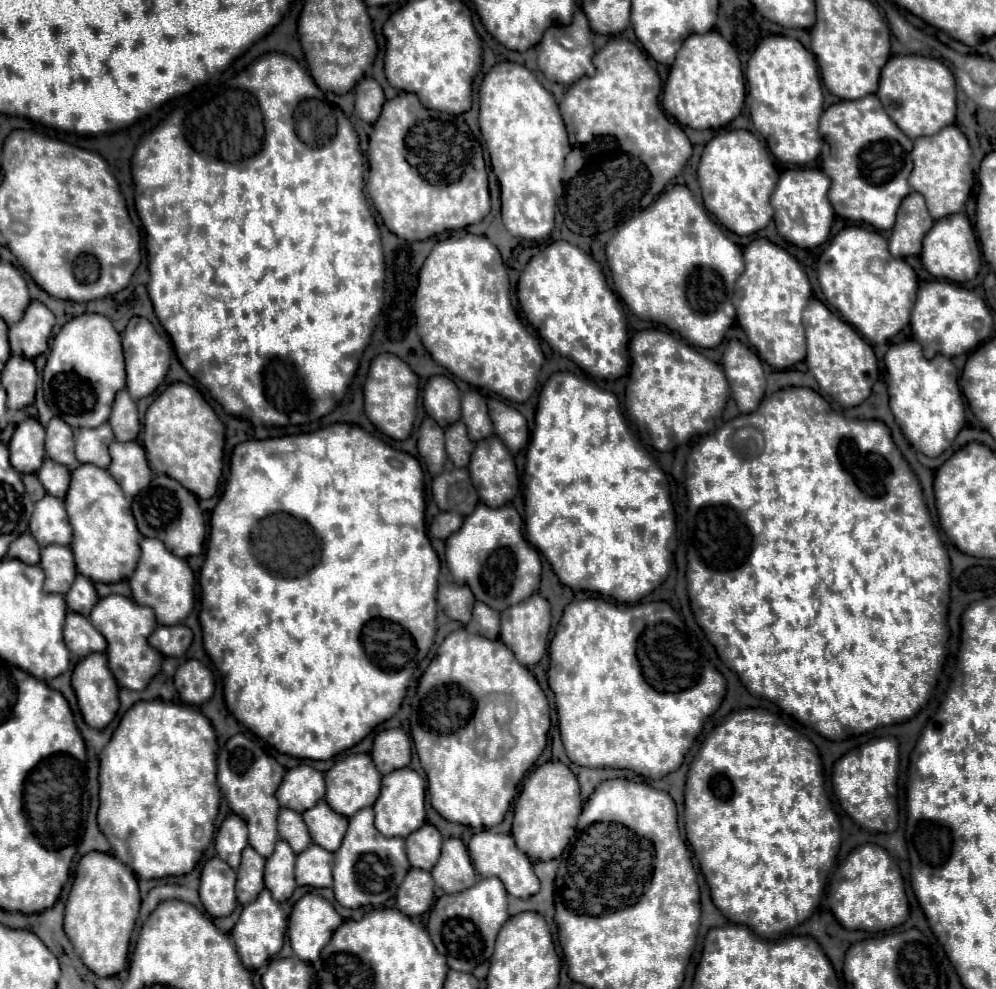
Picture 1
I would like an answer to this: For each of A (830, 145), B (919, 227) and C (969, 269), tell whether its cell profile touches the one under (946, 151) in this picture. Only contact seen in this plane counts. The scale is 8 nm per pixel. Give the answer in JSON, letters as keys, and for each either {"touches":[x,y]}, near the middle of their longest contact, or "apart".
{"A":{"touches":[912,168]},"B":{"touches":[925,203]},"C":{"touches":[949,215]}}

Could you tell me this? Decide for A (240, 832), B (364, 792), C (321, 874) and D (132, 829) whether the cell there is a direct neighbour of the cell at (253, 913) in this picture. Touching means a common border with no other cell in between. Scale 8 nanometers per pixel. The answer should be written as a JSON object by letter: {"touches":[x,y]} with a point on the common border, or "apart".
{"A":"apart","B":"apart","C":"apart","D":"apart"}

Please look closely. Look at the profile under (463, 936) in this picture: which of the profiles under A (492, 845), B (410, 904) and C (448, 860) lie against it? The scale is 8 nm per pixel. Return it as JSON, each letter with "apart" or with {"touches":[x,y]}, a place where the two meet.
{"A":{"touches":[498,879]},"B":{"touches":[432,904]},"C":{"touches":[462,890]}}

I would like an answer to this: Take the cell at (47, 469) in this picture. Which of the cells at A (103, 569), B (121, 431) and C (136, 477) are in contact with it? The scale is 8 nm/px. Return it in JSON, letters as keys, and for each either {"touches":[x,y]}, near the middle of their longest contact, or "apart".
{"A":{"touches":[69,485]},"B":"apart","C":"apart"}

